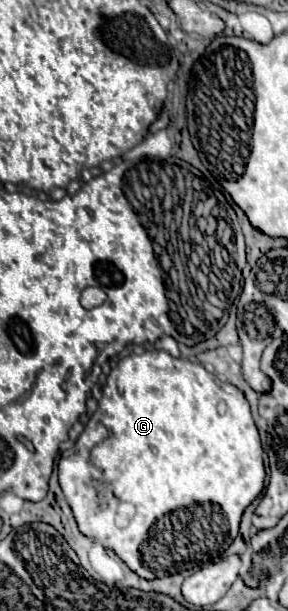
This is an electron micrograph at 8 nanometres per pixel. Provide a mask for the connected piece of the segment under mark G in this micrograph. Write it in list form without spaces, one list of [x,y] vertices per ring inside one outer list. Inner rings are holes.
[[[144,351],[140,355],[130,353],[126,357],[122,357],[116,367],[112,367],[106,385],[102,389],[102,399],[98,401],[98,409],[92,413],[90,421],[86,423],[84,431],[80,433],[76,445],[72,447],[72,453],[66,453],[60,463],[58,463],[58,473],[60,473],[60,487],[74,511],[74,517],[78,521],[78,527],[84,535],[98,539],[104,547],[110,547],[134,573],[138,573],[144,579],[156,579],[156,577],[166,577],[166,575],[174,575],[174,573],[182,573],[182,571],[190,571],[194,569],[196,563],[202,561],[204,555],[214,555],[218,557],[220,553],[224,553],[228,549],[228,545],[234,541],[234,537],[238,535],[238,523],[241,521],[244,509],[260,495],[262,487],[264,487],[264,459],[262,459],[262,445],[260,445],[260,435],[258,429],[254,425],[252,413],[250,413],[250,405],[244,397],[244,393],[230,385],[230,383],[222,383],[218,381],[212,373],[208,373],[200,363],[192,363],[188,359],[178,359],[172,357],[166,351]],[[92,479],[106,479],[108,483],[112,483],[114,495],[110,495],[108,499],[100,499],[96,495],[96,489],[92,489]],[[198,499],[214,499],[214,503],[198,503]]]

